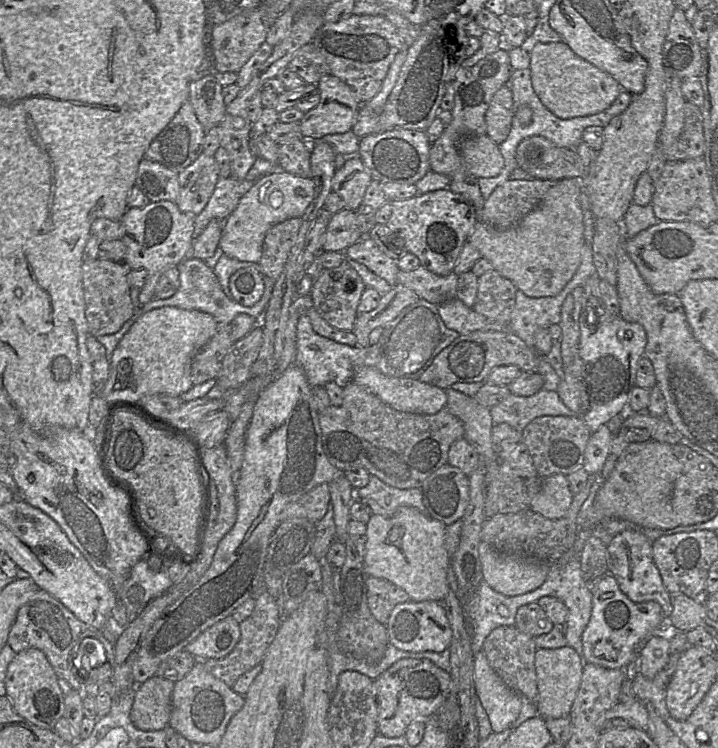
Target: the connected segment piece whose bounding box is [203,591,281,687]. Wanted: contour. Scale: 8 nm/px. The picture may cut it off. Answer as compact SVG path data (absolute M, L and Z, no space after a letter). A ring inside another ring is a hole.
M262 591L255 600L255 607L252 614L239 623L241 635L233 650L223 658L212 658L203 661L207 671L213 677L224 682L229 687L232 687L241 675L258 664L261 664L281 623L281 610L273 597L267 591Z

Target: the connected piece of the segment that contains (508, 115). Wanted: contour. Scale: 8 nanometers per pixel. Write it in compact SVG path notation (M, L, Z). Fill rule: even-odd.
M504 85L493 96L485 114L486 135L496 144L499 145L507 139L513 114L513 93L508 85Z

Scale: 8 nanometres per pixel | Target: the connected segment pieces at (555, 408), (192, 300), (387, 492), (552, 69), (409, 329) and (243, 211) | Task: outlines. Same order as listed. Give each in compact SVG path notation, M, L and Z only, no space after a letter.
M544 388L531 396L510 393L490 409L494 425L507 423L522 432L535 418L541 416L579 416L562 402L557 390Z
M195 258L184 259L177 266L177 269L179 272L179 287L176 293L166 299L154 298L149 303L138 308L135 312L135 319L132 325L144 313L165 306L205 312L213 316L219 325L228 325L239 314L247 314L260 319L268 305L274 287L274 281L270 277L265 277L265 290L261 299L252 307L246 307L226 296L213 269L209 268L202 260Z
M370 475L368 484L365 487L355 489L355 495L358 499L368 498L375 500L385 509L387 516L392 516L402 506L413 507L427 514L421 487L399 489Z
M538 43L530 53L532 87L540 102L561 119L590 116L607 110L622 91L607 72L579 57L567 43Z
M419 298L384 325L380 340L370 346L349 346L320 336L313 330L309 318L303 314L297 323L294 363L302 368L310 386L324 387L328 382L336 382L344 387L352 382L355 370L365 366L374 367L389 377L418 380L434 358L460 335L446 327L438 306Z
M279 170L258 178L223 222L218 247L230 258L258 262L268 230L285 220L301 218L316 193L317 181L292 175L287 171Z

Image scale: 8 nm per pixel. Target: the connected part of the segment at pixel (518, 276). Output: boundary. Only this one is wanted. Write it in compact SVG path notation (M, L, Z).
M580 179L557 181L537 207L517 225L506 230L496 230L477 220L467 241L491 262L494 270L511 280L526 296L556 296L571 280L581 261L581 249L585 242L581 192Z

